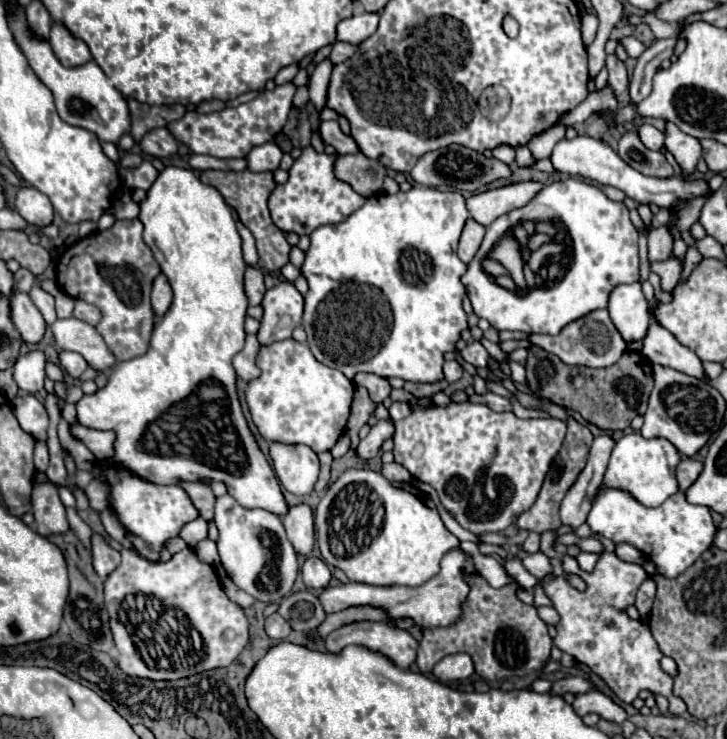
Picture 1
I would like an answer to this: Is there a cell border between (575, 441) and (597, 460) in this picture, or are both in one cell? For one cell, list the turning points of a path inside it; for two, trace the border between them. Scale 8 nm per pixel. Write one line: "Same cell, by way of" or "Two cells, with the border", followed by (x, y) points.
Two cells, with the border (563, 524), (559, 514), (562, 499), (566, 496), (568, 489), (576, 482), (580, 471), (586, 466), (590, 447), (595, 437)

